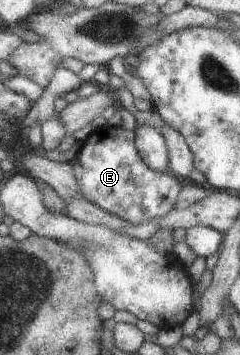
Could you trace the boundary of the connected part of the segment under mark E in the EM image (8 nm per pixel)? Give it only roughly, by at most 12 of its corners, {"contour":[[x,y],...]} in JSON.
{"contour":[[105,125],[69,165],[84,200],[132,226],[183,184],[148,169],[134,133]]}

